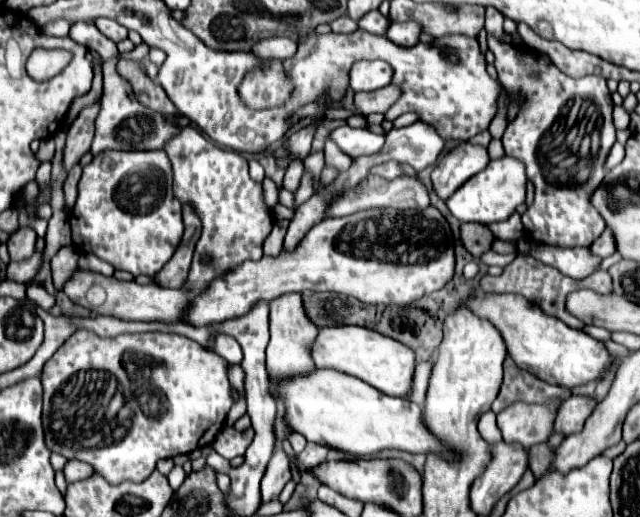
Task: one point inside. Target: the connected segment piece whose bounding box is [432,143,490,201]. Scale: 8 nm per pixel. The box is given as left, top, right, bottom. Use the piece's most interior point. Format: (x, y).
(458, 165)

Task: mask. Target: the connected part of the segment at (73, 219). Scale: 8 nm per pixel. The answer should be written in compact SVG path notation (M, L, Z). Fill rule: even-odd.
M104 151L100 155L96 155L82 173L82 179L78 183L78 199L74 209L70 211L70 227L72 227L72 243L80 253L94 253L96 257L108 261L110 265L114 265L114 269L122 269L122 271L130 271L132 275L156 275L174 255L182 233L184 233L184 221L182 221L182 203L176 199L174 191L172 191L172 167L170 167L170 159L166 155L166 151Z

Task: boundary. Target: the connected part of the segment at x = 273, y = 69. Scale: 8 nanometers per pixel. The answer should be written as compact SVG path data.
M268 59L250 71L240 85L244 103L252 109L270 109L282 105L290 97L290 81L280 59Z

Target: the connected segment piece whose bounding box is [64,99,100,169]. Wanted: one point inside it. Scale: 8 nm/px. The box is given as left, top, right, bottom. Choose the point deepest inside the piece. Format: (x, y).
(81, 133)

